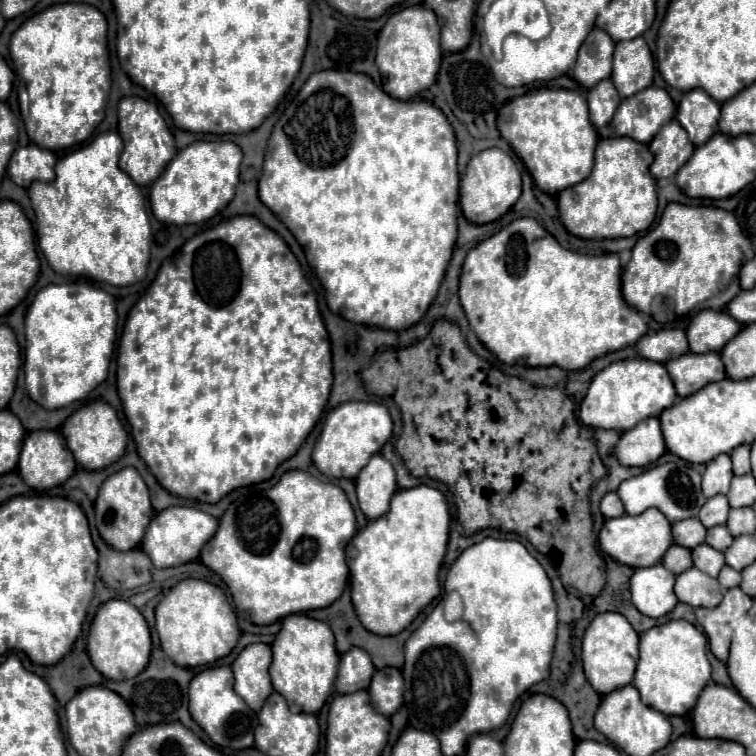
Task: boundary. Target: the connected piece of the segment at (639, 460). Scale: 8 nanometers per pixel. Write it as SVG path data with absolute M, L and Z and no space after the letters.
M644 419L638 427L624 431L616 443L614 455L626 467L646 467L664 455L666 445L658 419Z

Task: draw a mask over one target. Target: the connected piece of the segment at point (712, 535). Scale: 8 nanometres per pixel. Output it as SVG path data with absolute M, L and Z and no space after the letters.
M716 525L708 529L708 537L706 543L718 551L726 551L726 547L730 547L730 543L734 541L734 537L730 535L730 531L726 529L726 525Z

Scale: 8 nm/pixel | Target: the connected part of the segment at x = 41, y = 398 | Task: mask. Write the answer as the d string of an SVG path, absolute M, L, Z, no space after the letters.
M91 283L46 285L25 316L25 387L40 407L60 409L86 399L106 377L116 339L116 301Z

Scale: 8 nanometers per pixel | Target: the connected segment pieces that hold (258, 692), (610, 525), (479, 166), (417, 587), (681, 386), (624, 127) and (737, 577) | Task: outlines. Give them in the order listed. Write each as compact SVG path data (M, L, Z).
M254 643L248 645L232 663L236 677L234 691L244 699L252 711L260 711L266 697L272 693L268 667L272 663L270 645Z
M646 509L644 513L640 513L636 517L622 515L616 519L608 519L604 523L598 543L600 543L600 549L604 553L608 553L612 559L616 559L618 563L624 563L634 569L636 567L652 567L654 563L662 561L662 555L672 545L670 523L658 509Z
M484 149L468 163L464 177L460 179L460 207L468 221L490 223L500 219L520 197L520 171L514 159L502 149Z
M418 485L412 489L400 489L394 493L390 511L370 521L362 531L354 535L346 548L346 561L352 575L352 603L362 625L376 635L398 635L404 631L416 615L440 595L438 571L446 555L450 529L450 513L444 495L428 485Z
M686 353L666 363L666 369L670 371L678 397L692 395L694 391L700 391L706 383L726 379L724 365L718 353L704 353L704 355Z
M648 87L638 95L624 99L614 113L612 127L618 137L638 139L650 143L664 123L674 117L676 105L670 95L660 87Z
M724 565L720 575L718 575L718 581L720 581L720 587L726 591L726 589L732 589L732 587L738 587L740 581L742 581L742 575L738 571L734 571L732 567Z

